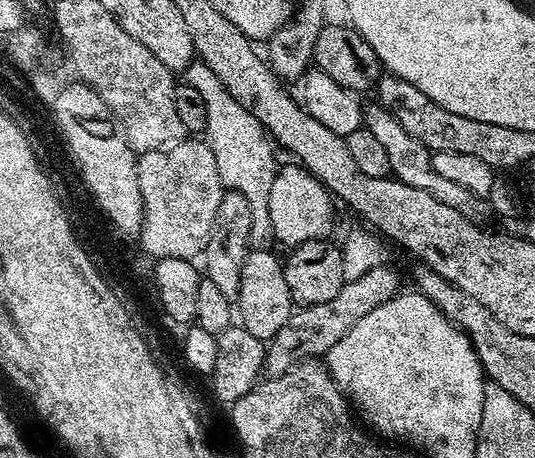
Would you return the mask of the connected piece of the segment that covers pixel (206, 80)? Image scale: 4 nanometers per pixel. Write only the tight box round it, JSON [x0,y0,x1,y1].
[183,62,279,225]

